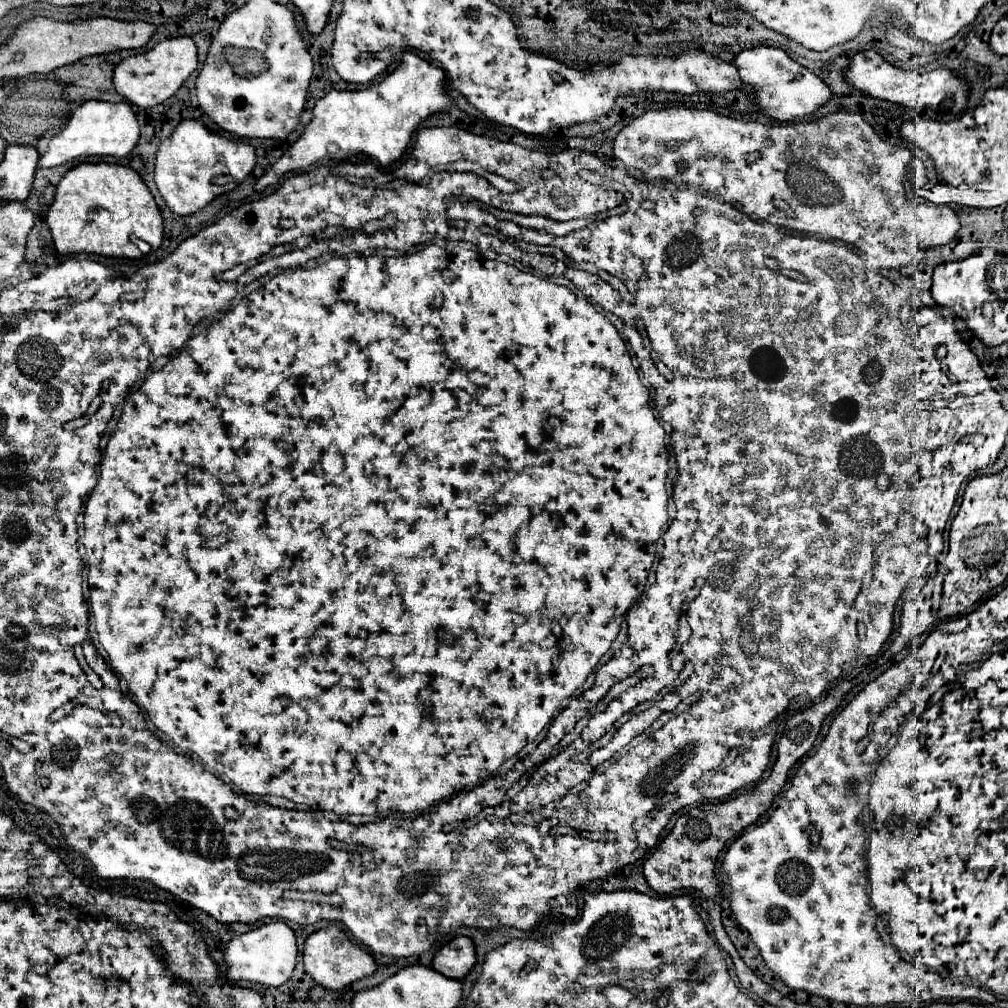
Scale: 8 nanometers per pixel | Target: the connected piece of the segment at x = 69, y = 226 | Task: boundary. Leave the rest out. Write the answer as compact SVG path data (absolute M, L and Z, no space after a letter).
M81 163L67 171L57 185L55 201L47 213L47 223L53 235L55 249L59 253L95 253L103 257L139 259L143 257L143 253L131 243L131 235L147 241L153 251L157 251L157 247L163 241L163 221L151 191L131 167L115 163Z

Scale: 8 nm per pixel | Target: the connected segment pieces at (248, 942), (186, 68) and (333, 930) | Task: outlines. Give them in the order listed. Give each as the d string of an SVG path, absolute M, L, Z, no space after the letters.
M271 921L265 923L253 931L247 931L243 935L233 937L223 951L223 959L227 965L225 977L231 981L253 981L253 983L263 983L263 985L273 985L279 987L283 985L297 963L297 941L295 933L291 927L287 927L283 921Z
M173 37L157 43L153 49L123 59L113 73L115 89L133 105L155 107L177 93L187 77L197 69L197 47L191 37Z
M329 925L307 937L305 951L303 951L303 965L305 965L305 971L325 989L343 989L349 983L371 975L377 969L375 959L359 945L355 945L347 937L347 933L337 925Z

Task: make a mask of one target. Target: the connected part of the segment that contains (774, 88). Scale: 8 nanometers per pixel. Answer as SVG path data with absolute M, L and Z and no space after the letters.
M777 47L747 49L739 53L733 63L739 67L741 81L755 91L755 101L759 103L759 107L773 119L791 121L795 117L811 117L819 107L823 107L833 97L831 87L821 77L817 77L815 73L811 73L809 69L787 57L783 49Z

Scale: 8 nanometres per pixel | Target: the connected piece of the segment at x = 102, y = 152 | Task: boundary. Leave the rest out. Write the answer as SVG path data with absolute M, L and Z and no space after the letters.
M85 101L75 109L67 127L51 139L49 149L39 159L39 167L57 167L77 157L127 157L139 141L139 123L133 113L133 107L123 103L109 101Z

